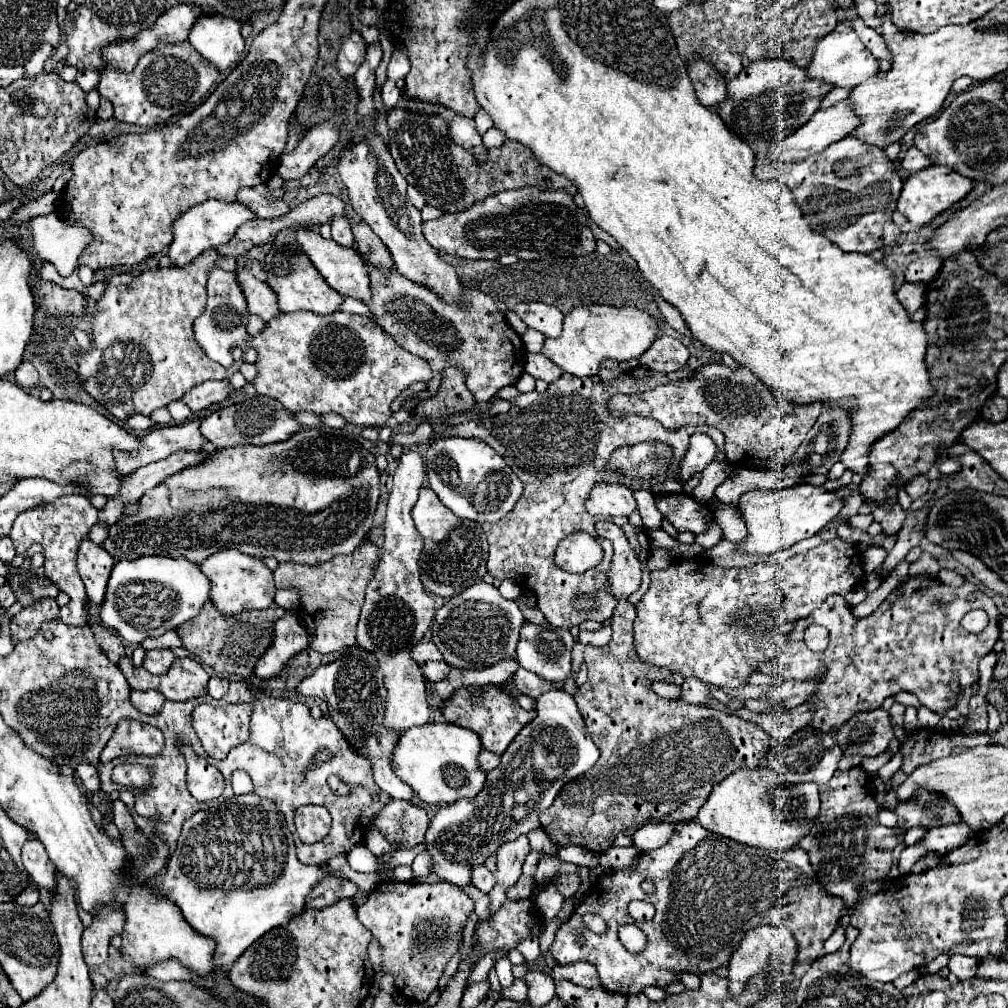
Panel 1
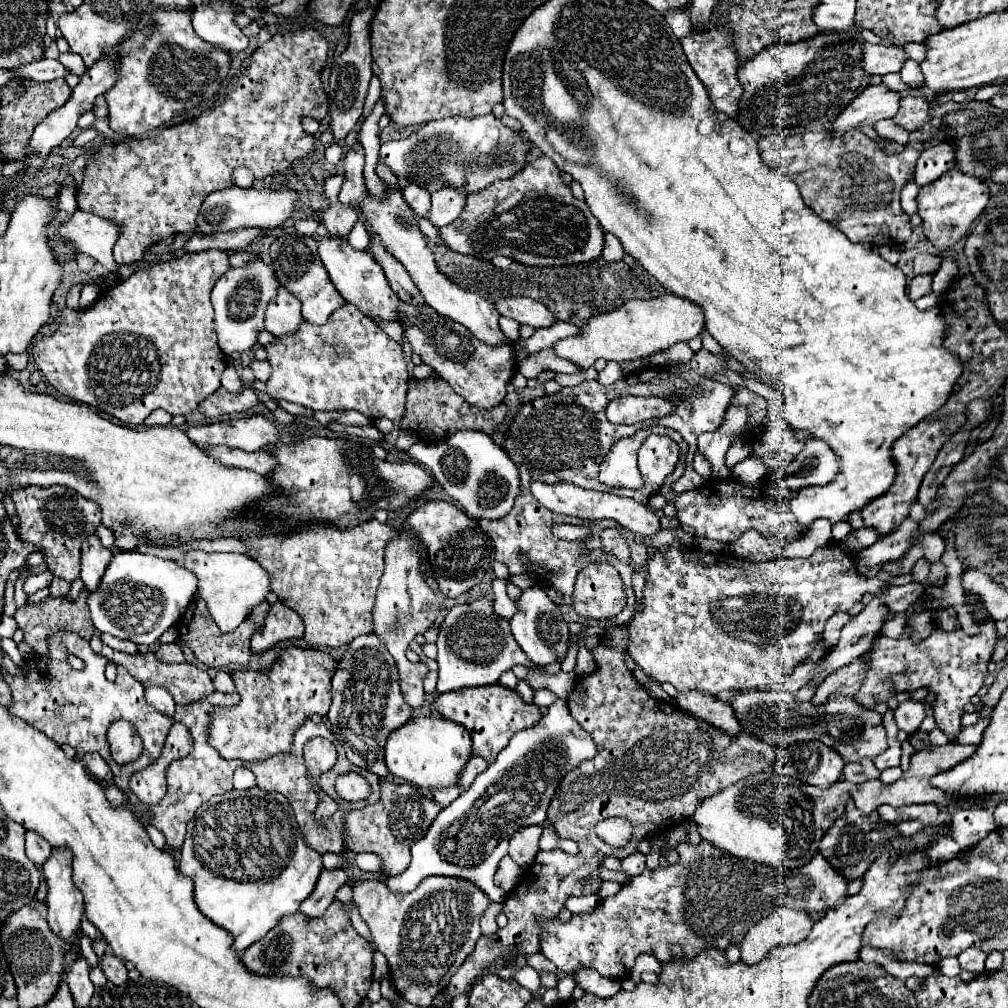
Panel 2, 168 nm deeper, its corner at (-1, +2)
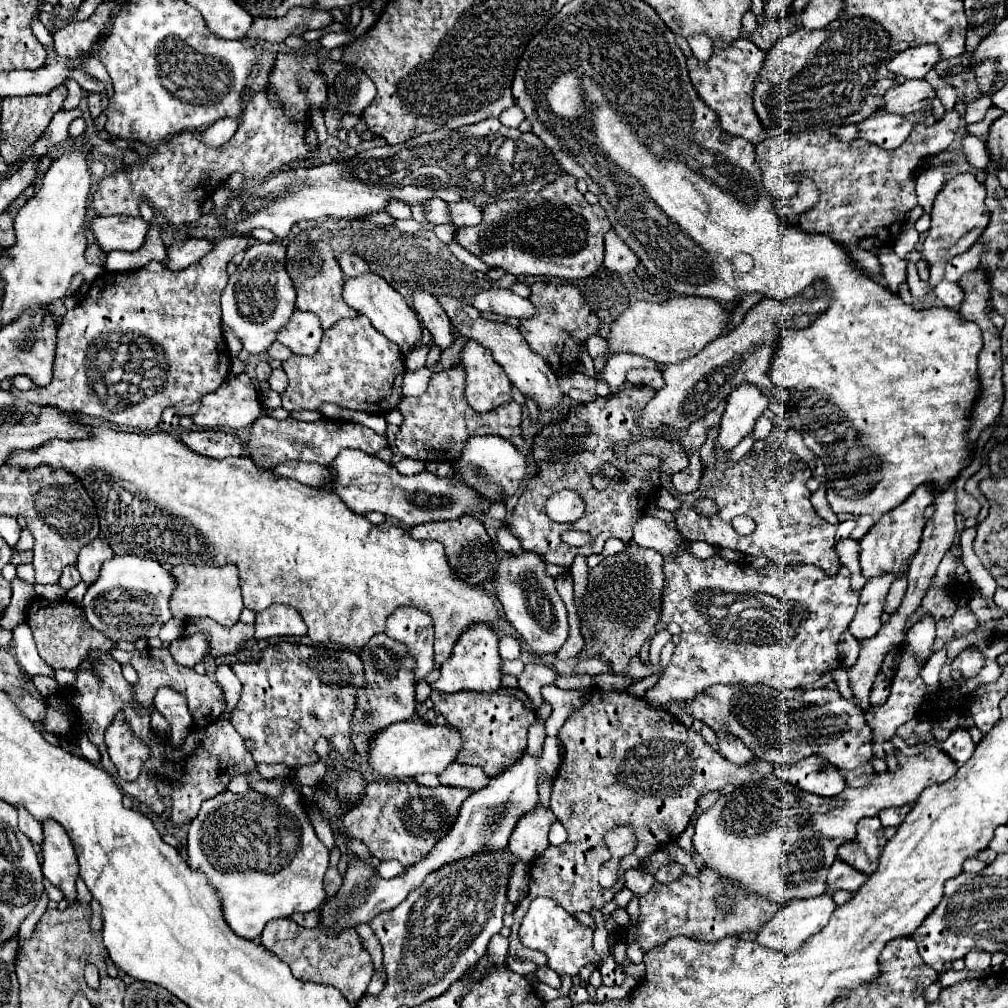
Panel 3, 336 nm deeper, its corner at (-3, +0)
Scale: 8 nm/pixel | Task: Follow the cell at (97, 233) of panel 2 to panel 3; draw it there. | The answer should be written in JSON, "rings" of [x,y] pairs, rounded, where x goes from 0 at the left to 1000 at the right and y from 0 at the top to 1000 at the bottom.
{"rings":[[[105,214],[105,216],[93,216],[89,220],[89,228],[103,252],[111,248],[125,248],[135,250],[145,236],[147,222],[137,216],[127,214]]]}

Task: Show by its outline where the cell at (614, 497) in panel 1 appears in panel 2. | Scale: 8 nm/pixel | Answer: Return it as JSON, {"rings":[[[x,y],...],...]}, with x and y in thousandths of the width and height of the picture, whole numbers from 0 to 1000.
{"rings":[[[530,478],[528,480],[528,490],[540,504],[544,504],[544,506],[548,506],[552,510],[571,512],[571,514],[579,514],[579,516],[607,514],[617,524],[621,524],[627,530],[637,532],[637,534],[645,534],[645,532],[649,532],[655,526],[653,512],[643,502],[633,500],[627,494],[615,494],[615,492],[607,492],[607,490],[601,490],[601,488],[587,488],[587,486],[579,486],[579,484],[563,480],[563,478],[556,478],[556,480],[536,480],[536,478]]]}

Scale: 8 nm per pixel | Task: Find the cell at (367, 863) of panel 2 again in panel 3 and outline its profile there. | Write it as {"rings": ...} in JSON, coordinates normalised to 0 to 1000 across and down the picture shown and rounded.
{"rings":[[[379,853],[379,855],[373,859],[373,865],[375,865],[375,869],[379,869],[379,871],[391,871],[391,869],[403,865],[403,859],[399,859],[399,857],[391,855],[391,853]]]}

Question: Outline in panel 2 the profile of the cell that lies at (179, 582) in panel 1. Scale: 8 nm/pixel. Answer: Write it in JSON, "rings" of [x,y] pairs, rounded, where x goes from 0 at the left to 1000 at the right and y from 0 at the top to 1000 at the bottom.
{"rings":[[[117,548],[109,556],[99,581],[87,589],[87,603],[91,611],[91,619],[97,627],[109,627],[115,633],[131,635],[135,639],[151,639],[155,637],[185,605],[188,595],[194,589],[196,575],[179,560],[171,556],[163,556],[157,552],[147,552],[139,548]]]}

